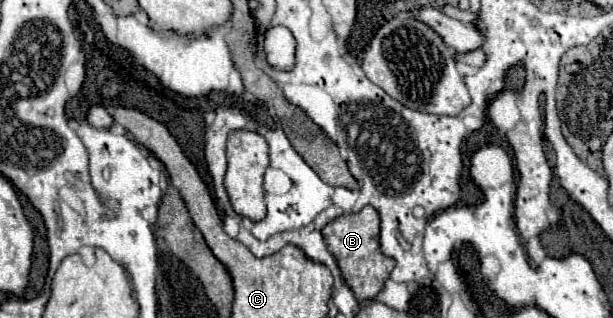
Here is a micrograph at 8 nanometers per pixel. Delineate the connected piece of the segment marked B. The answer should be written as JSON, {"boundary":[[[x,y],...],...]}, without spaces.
{"boundary":[[[365,206],[363,210],[359,210],[355,214],[343,214],[343,216],[335,218],[333,222],[329,222],[323,228],[325,244],[327,244],[329,252],[337,258],[341,274],[347,280],[349,288],[355,292],[355,298],[359,302],[371,300],[383,288],[385,280],[389,278],[389,274],[395,266],[395,260],[381,252],[379,224],[381,224],[381,220],[379,220],[377,210],[373,210],[373,206]]]}

